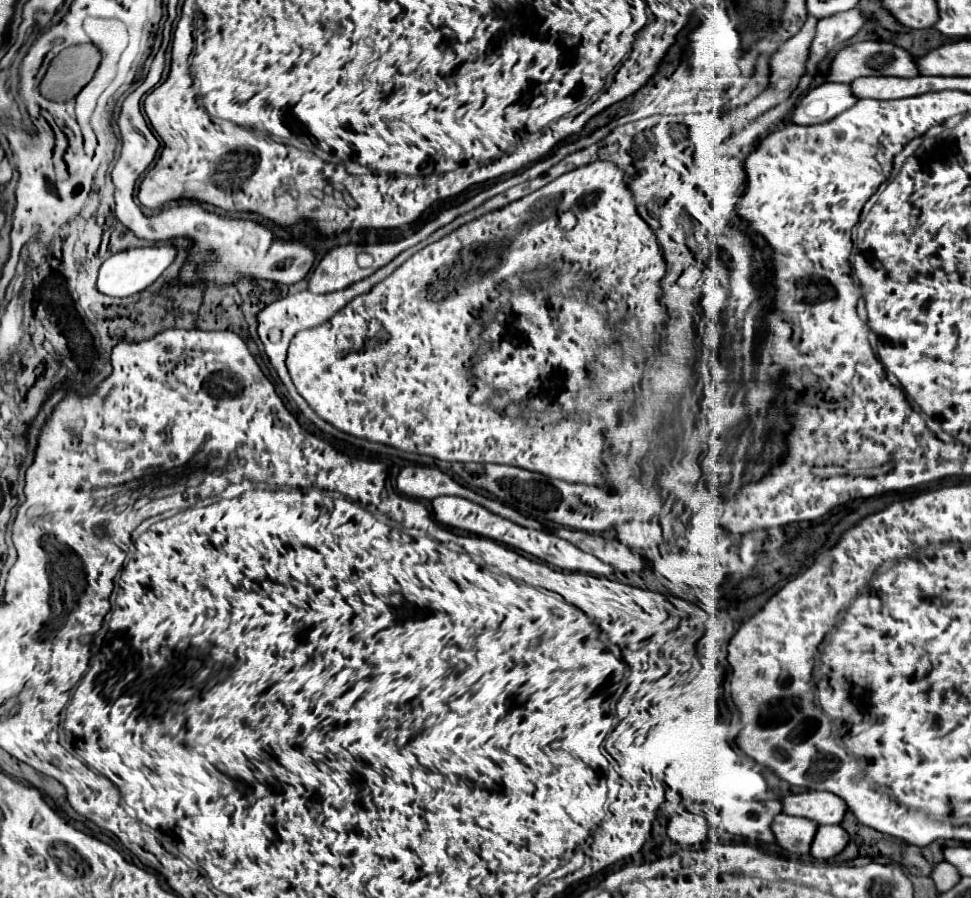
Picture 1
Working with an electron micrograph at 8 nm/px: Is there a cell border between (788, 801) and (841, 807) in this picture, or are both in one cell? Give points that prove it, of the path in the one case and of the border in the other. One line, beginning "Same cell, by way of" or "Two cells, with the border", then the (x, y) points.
Same cell, by way of (792, 800)

